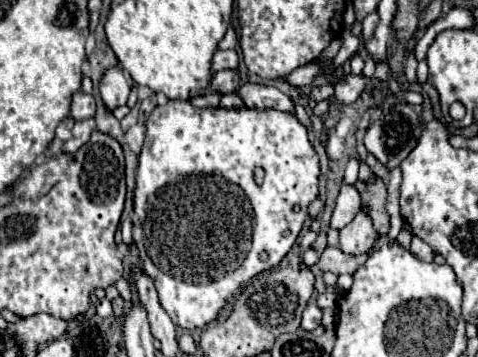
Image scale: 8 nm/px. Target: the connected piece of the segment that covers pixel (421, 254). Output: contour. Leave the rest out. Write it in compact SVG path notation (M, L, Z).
M413 237L413 243L411 243L411 249L409 249L419 261L425 261L425 263L431 263L435 259L435 251L425 243L421 241L419 237Z

